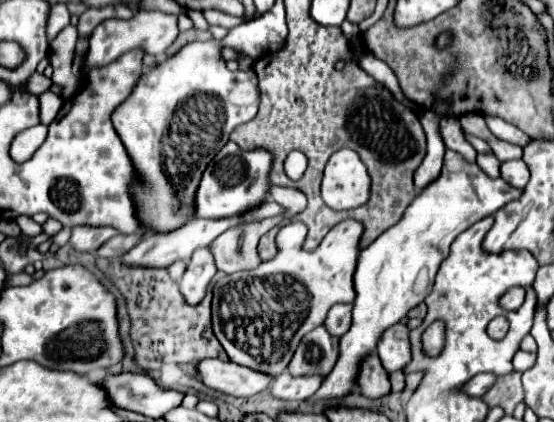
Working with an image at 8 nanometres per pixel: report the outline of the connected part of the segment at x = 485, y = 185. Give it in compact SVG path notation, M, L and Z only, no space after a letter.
M446 149L440 177L430 183L406 209L404 217L386 229L372 245L360 251L354 273L354 321L348 333L340 337L340 355L334 369L324 377L320 389L308 397L308 403L342 399L356 387L360 363L378 347L384 331L404 317L410 309L426 299L432 291L436 271L448 257L450 243L476 221L494 215L506 203L520 199L522 189L508 185L504 179L488 179L478 165L466 163L462 155Z

